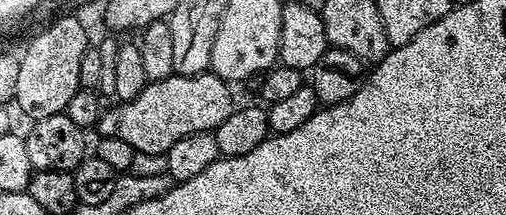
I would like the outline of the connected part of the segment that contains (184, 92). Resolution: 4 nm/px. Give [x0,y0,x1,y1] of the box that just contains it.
[98,72,234,154]

